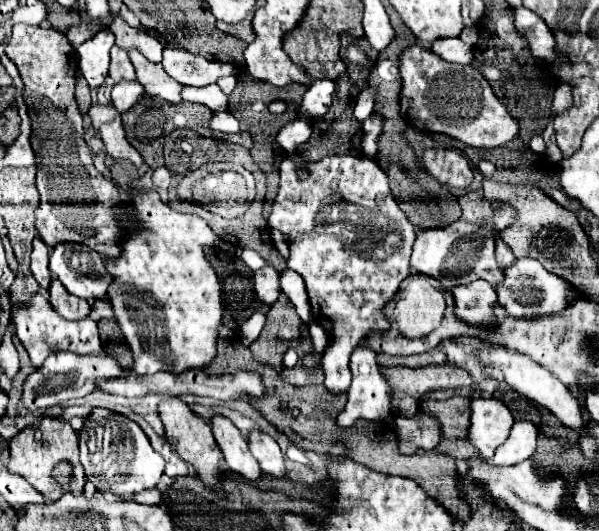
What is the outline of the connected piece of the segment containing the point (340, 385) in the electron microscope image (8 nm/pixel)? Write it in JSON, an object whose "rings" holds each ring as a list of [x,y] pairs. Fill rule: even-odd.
{"rings":[[[300,156],[284,158],[280,164],[280,190],[272,206],[272,214],[268,218],[270,228],[278,228],[286,238],[290,246],[290,258],[288,268],[296,270],[308,290],[308,300],[312,306],[314,320],[330,334],[330,342],[324,350],[322,358],[322,370],[324,370],[324,386],[330,392],[346,392],[350,386],[350,368],[348,360],[356,346],[364,342],[364,336],[370,330],[386,330],[388,324],[382,316],[382,306],[396,294],[400,282],[410,274],[410,254],[412,244],[416,238],[414,226],[408,222],[406,214],[398,208],[390,186],[388,176],[380,166],[362,156],[328,156],[316,164],[308,164],[310,178],[306,182],[298,180],[294,174],[296,164],[302,164],[304,160]],[[358,214],[358,228],[356,224],[348,222],[352,216]],[[372,218],[388,218],[388,228],[394,230],[366,230],[366,222],[372,224]]]}

